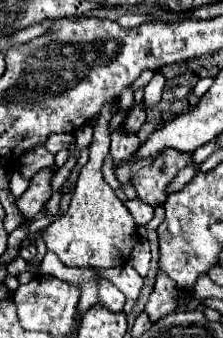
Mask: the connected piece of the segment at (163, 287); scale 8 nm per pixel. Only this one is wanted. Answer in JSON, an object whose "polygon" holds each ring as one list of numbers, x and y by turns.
{"polygon":[[159,271,157,281,155,281,155,289,145,305,145,311,149,313,151,321,159,321,161,317,165,317,177,309,179,299,181,299,181,295,179,295,175,281,169,279,163,271]]}

